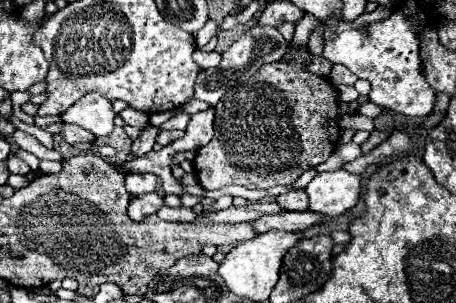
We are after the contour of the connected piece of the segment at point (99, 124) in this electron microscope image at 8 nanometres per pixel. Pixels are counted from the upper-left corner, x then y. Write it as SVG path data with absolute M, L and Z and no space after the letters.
M92 92L72 104L72 108L62 114L62 120L78 124L94 132L94 136L108 136L114 130L114 116L112 104L104 96Z

